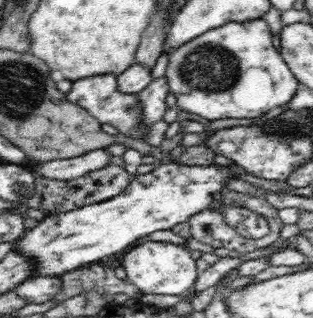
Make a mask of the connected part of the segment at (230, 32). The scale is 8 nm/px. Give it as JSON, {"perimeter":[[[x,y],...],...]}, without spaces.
{"perimeter":[[[263,18],[235,22],[230,21],[215,27],[181,45],[168,57],[164,79],[168,93],[175,96],[176,107],[199,115],[207,121],[220,119],[255,119],[260,115],[276,113],[276,109],[287,103],[297,89],[297,79],[287,69],[280,52],[273,48],[269,26]]]}

